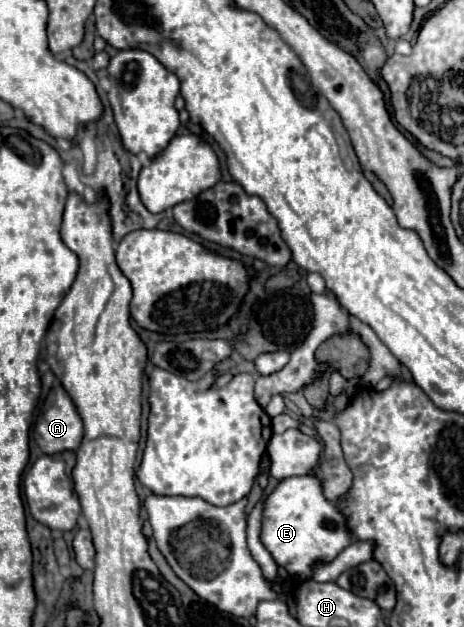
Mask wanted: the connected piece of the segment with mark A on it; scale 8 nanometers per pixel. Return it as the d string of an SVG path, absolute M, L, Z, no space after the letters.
M61 384L47 394L37 416L33 438L45 454L77 450L83 440L83 422Z

